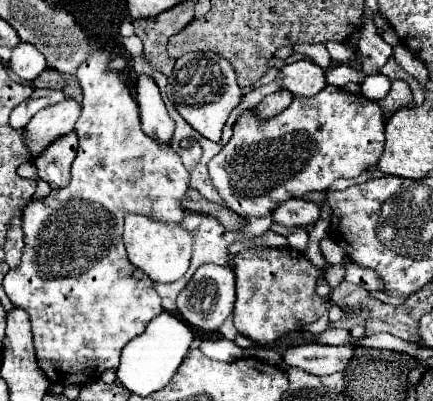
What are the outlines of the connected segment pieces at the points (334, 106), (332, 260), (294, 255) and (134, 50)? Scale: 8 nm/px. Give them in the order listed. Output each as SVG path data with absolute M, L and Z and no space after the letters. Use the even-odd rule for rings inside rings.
M325 86L319 94L315 94L315 96L311 96L311 98L293 98L293 102L291 102L283 112L279 112L277 116L273 116L273 118L269 118L269 120L259 118L257 112L255 112L255 108L245 110L245 112L237 118L237 122L235 122L235 126L233 126L233 136L231 136L231 140L229 140L229 142L221 148L221 152L209 162L209 176L211 176L211 182L213 182L215 190L219 192L219 196L223 198L223 202L225 202L225 206L227 206L229 210L233 210L235 214L239 214L239 216L243 216L243 218L245 218L245 216L267 216L267 214L271 214L281 202L285 202L285 200L289 200L289 198L303 198L307 192L329 190L331 184L333 184L335 180L339 180L339 178L357 178L357 176L363 174L365 170L371 170L371 168L377 164L377 160L379 160L379 156L381 156L381 152L383 152L383 146L385 146L385 120L383 120L383 112L381 112L379 104L377 104L375 100L365 98L363 94L347 94L345 90L341 90L341 88L337 88L337 86Z
M325 236L319 246L321 246L321 252L329 264L339 264L345 256L345 250L337 242L333 242L329 236Z
M247 248L231 260L231 266L235 270L237 278L237 300L235 300L235 312L233 322L239 334L259 342L259 344L271 344L277 338L281 338L287 332L293 332L299 322L311 324L319 320L325 312L325 298L321 298L315 292L315 280L321 276L317 268L305 258L305 254L297 252L295 248Z
M133 34L133 36L129 36L129 38L123 38L123 46L127 48L127 52L131 54L131 56L139 56L141 52L143 52L143 44L141 44L141 40Z

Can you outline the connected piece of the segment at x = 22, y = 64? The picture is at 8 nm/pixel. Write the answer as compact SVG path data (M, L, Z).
M21 42L19 46L13 48L13 56L9 60L9 66L15 70L17 76L31 82L47 68L47 60L43 58L43 54L35 46Z

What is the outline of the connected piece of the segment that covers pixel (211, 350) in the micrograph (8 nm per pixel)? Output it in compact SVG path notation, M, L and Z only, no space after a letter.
M217 338L217 340L205 340L201 346L205 356L215 358L215 360L223 360L223 362L231 362L243 356L243 348L239 348L233 340L227 338Z

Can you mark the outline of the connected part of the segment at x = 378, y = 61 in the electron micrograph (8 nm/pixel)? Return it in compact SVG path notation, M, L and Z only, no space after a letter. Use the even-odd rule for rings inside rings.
M373 22L363 24L361 36L357 42L357 50L361 54L361 70L367 76L377 74L383 68L383 64L393 56L393 46L389 46L381 38L381 34Z

